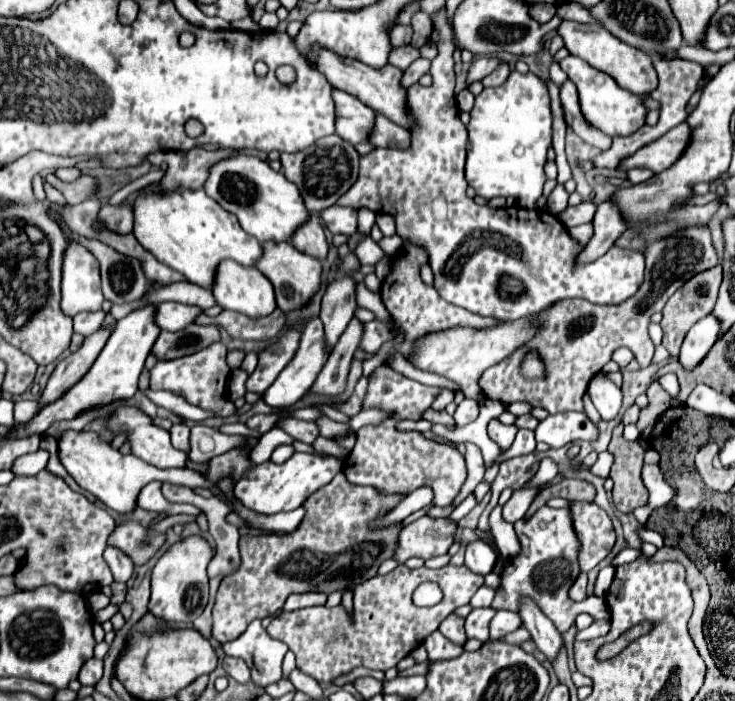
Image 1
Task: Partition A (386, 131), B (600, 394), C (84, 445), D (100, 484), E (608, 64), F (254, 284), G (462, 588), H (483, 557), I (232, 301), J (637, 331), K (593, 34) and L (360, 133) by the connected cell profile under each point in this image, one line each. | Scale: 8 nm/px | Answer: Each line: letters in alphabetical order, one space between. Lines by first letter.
A
B
C D
E K
F I
G
H
J
L

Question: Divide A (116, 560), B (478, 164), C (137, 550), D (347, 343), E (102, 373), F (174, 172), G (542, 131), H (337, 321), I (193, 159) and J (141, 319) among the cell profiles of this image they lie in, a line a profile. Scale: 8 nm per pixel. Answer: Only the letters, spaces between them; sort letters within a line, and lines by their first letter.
A
B G
C
D
E J
F I
H

